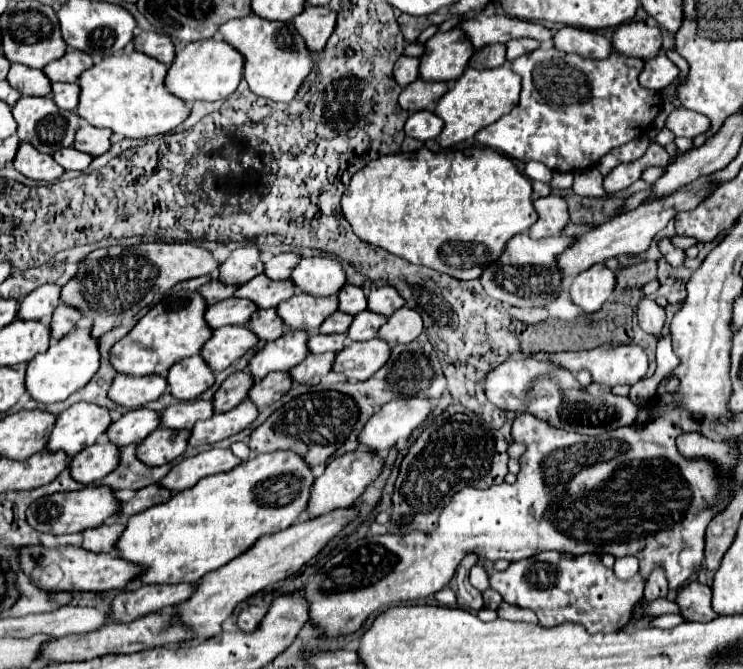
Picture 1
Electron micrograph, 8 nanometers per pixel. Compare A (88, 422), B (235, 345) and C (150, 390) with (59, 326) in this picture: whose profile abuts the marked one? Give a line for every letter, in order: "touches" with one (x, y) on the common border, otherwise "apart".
A: apart
B: apart
C: apart

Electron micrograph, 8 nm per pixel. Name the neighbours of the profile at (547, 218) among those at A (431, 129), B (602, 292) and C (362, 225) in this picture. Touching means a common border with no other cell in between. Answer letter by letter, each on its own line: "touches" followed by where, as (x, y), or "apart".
A: apart
B: apart
C: touches (536, 214)

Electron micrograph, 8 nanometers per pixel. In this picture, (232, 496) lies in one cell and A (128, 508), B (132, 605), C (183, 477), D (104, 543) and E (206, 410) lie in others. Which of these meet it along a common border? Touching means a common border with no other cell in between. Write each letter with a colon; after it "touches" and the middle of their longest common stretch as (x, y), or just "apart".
A: touches (152, 506)
B: touches (170, 583)
C: touches (208, 475)
D: touches (120, 537)
E: apart

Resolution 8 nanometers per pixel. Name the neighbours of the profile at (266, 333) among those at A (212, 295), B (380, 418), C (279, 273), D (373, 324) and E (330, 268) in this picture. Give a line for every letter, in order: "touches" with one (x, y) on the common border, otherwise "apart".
A: apart
B: apart
C: apart
D: apart
E: apart

